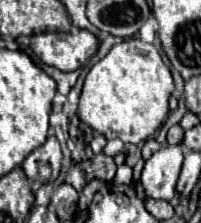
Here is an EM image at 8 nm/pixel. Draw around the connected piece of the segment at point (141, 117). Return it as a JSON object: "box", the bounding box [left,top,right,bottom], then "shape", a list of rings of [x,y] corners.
{"box":[78,38,174,144],"shape":[[[126,38],[120,44],[116,44],[102,60],[98,60],[92,70],[88,72],[78,104],[78,118],[88,124],[92,130],[100,132],[108,140],[120,138],[122,142],[130,144],[140,144],[154,136],[158,128],[166,122],[168,118],[168,100],[170,94],[174,92],[174,80],[170,68],[164,64],[160,52],[156,50],[154,44],[146,44],[140,38]]]}

